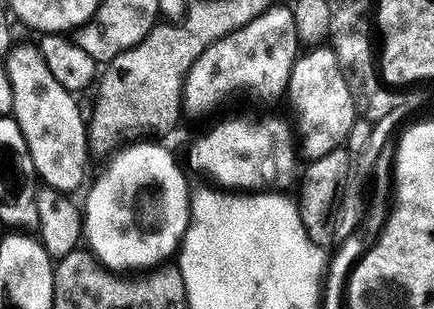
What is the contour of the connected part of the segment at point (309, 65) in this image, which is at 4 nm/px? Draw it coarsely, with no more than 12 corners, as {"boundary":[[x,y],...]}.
{"boundary":[[329,46],[298,55],[287,96],[299,148],[323,158],[359,113]]}

